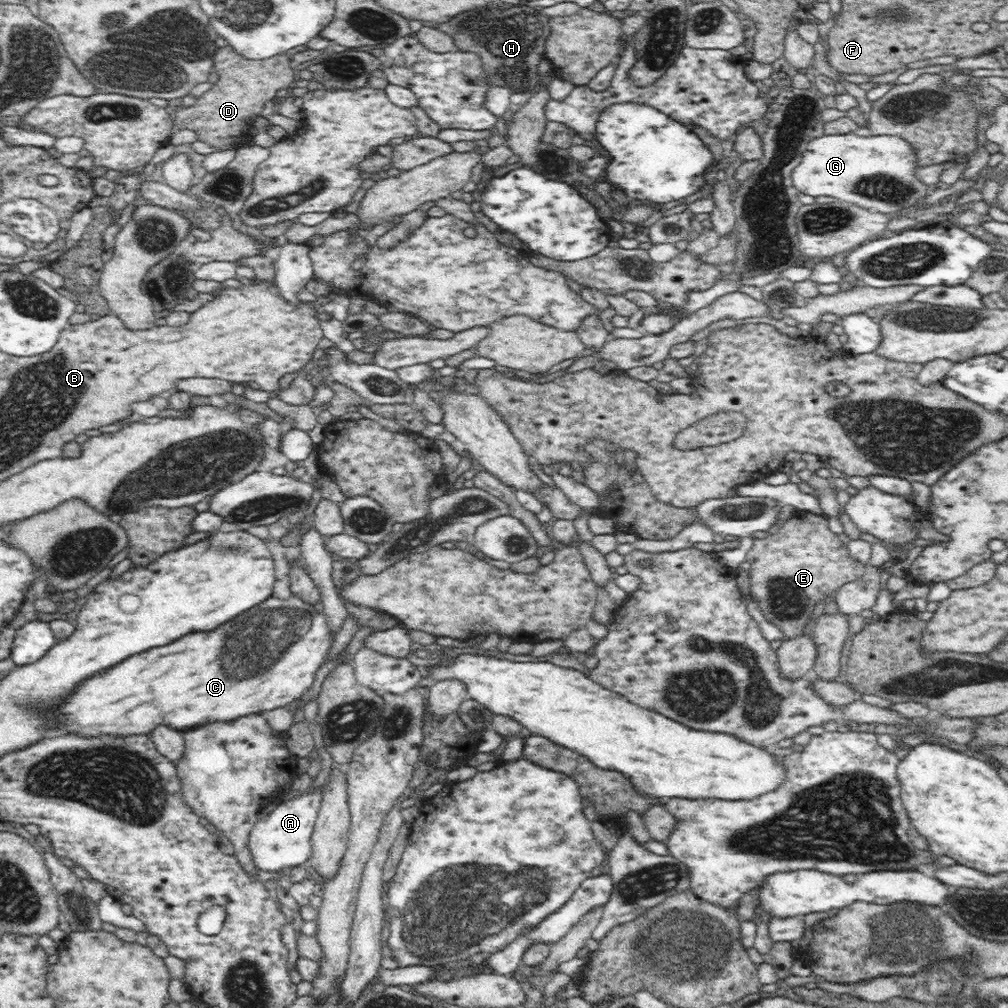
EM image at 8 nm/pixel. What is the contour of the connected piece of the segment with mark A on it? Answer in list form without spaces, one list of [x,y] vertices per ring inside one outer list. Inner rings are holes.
[[[324,785],[305,790],[296,797],[278,803],[274,809],[268,809],[253,826],[246,845],[253,864],[260,870],[279,872],[284,868],[302,865],[310,858],[311,838],[321,807],[321,790]]]

